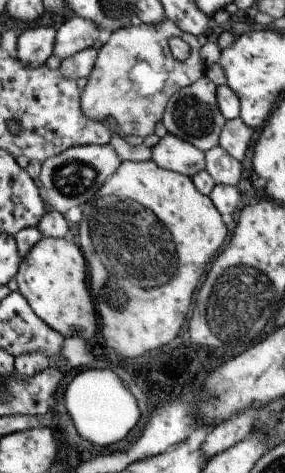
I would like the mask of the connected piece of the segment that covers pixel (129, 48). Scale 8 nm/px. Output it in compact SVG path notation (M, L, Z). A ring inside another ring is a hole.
M166 19L152 26L135 20L127 28L113 31L96 52L92 69L86 76L86 84L80 89L82 115L93 122L107 124L112 121L124 136L143 139L153 134L170 95L203 75L206 65L200 57L200 48L196 37L180 31ZM170 37L179 37L188 45L189 55L184 61L172 58L168 50Z

